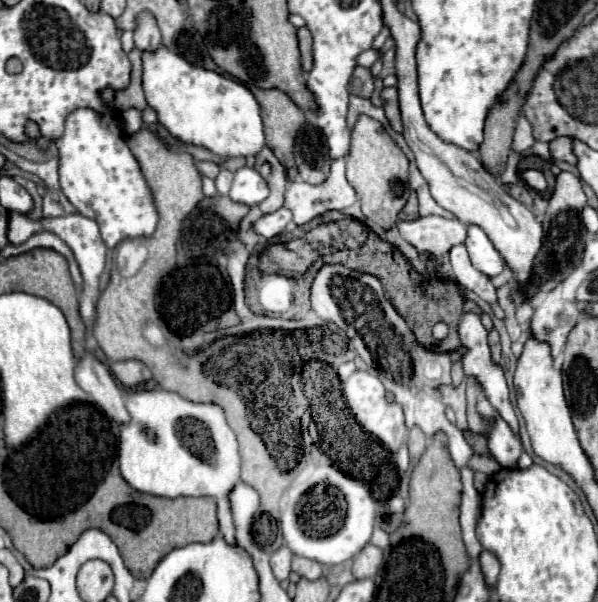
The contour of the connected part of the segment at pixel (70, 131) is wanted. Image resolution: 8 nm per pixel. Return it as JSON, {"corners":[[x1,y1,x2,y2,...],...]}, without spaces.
{"corners":[[76,109,68,119,66,119,66,129,64,135,56,141,60,149,60,185,70,203,78,209,80,215,92,219,98,223,100,233,104,243,112,249,118,241,130,237,148,237,154,233,158,215,156,207,150,195,150,189,140,173,140,165,134,159,132,151,126,145,126,137,118,127,118,113,108,113,108,115,98,115,90,109]]}

